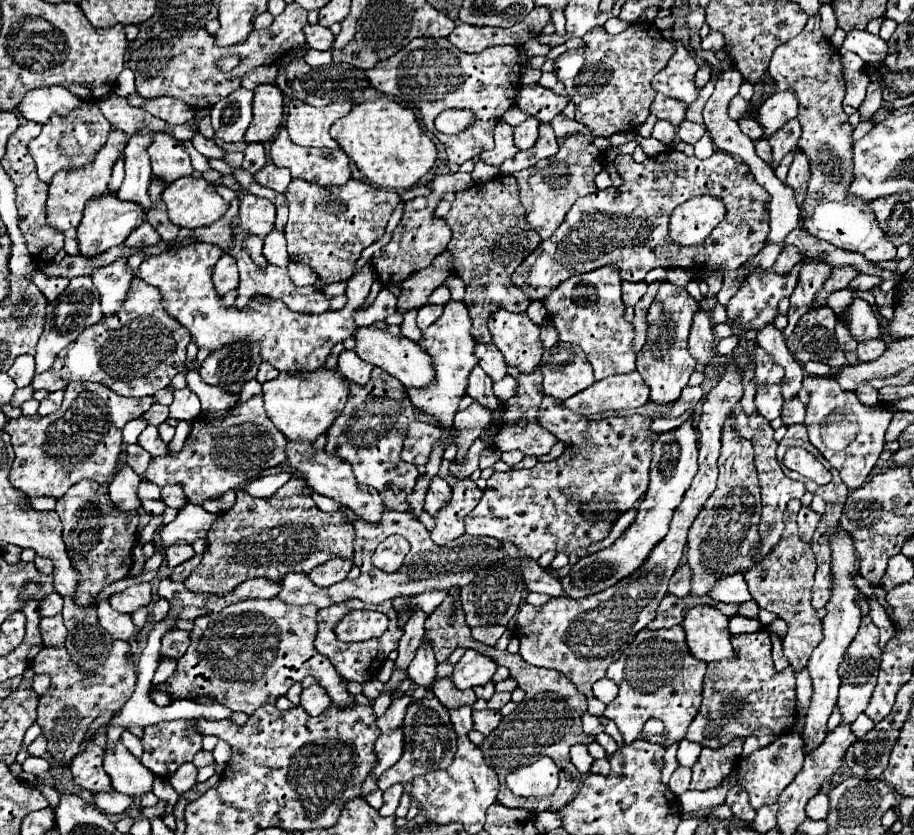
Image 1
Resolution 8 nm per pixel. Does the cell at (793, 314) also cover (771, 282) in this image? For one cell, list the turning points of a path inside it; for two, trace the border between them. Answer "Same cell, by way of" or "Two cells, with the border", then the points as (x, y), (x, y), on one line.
Two cells, with the border (789, 297), (799, 282), (800, 270), (803, 265), (826, 262)

